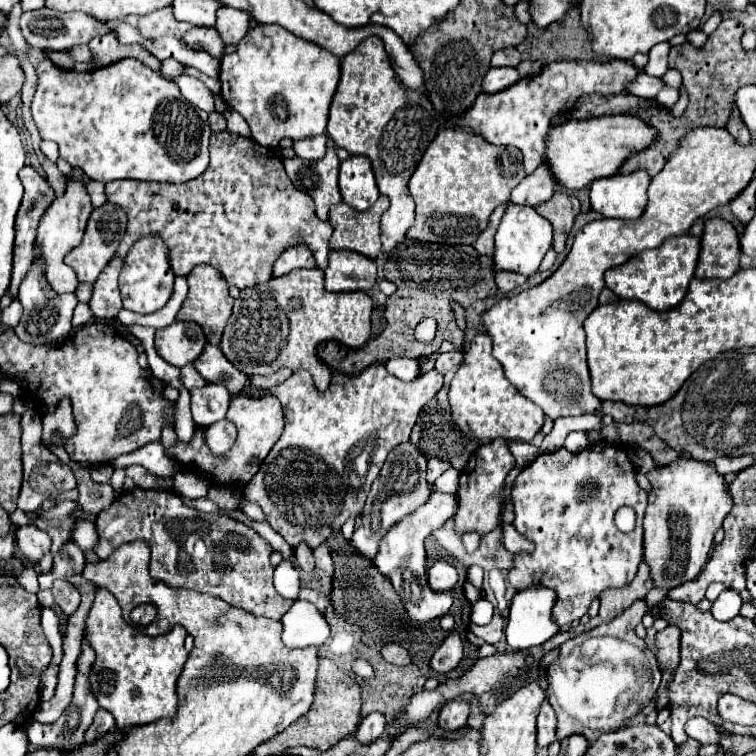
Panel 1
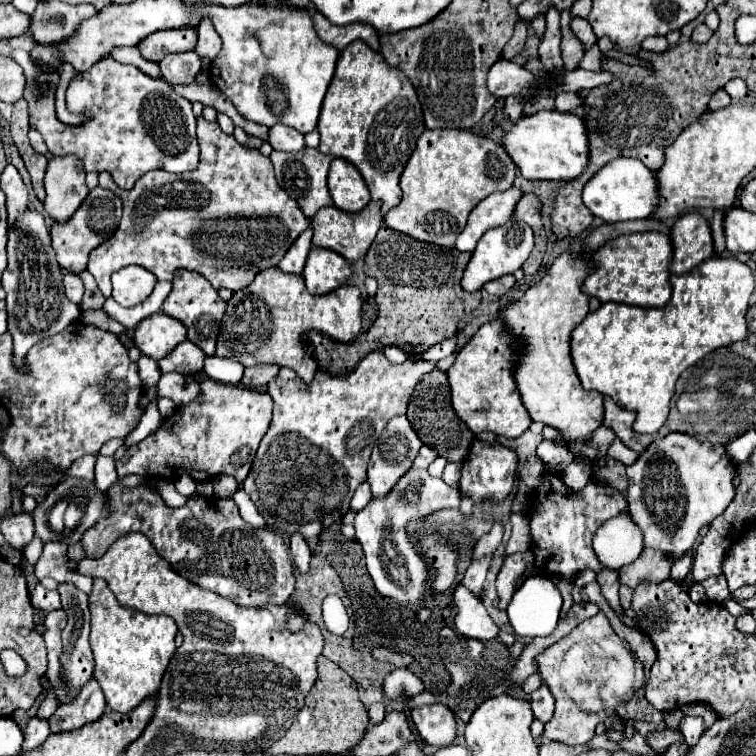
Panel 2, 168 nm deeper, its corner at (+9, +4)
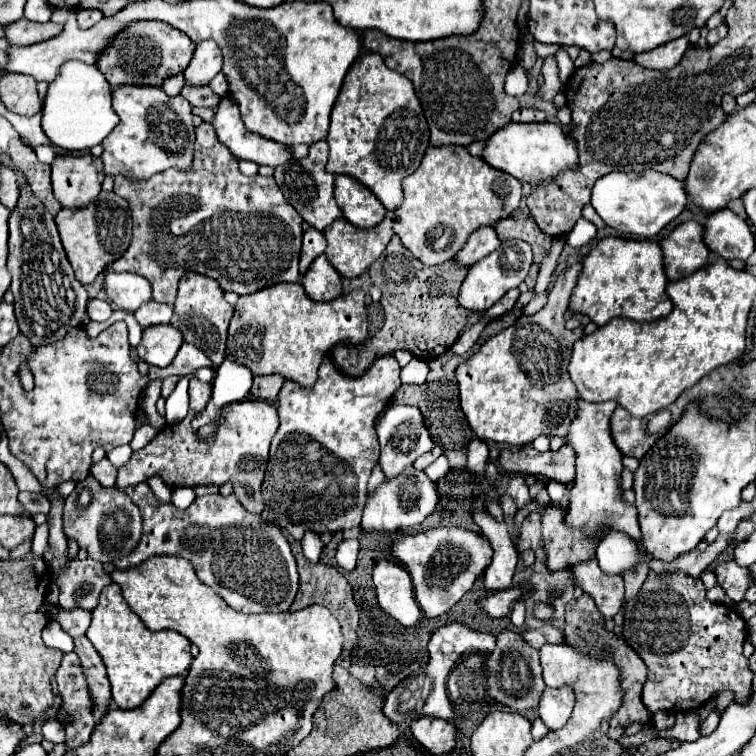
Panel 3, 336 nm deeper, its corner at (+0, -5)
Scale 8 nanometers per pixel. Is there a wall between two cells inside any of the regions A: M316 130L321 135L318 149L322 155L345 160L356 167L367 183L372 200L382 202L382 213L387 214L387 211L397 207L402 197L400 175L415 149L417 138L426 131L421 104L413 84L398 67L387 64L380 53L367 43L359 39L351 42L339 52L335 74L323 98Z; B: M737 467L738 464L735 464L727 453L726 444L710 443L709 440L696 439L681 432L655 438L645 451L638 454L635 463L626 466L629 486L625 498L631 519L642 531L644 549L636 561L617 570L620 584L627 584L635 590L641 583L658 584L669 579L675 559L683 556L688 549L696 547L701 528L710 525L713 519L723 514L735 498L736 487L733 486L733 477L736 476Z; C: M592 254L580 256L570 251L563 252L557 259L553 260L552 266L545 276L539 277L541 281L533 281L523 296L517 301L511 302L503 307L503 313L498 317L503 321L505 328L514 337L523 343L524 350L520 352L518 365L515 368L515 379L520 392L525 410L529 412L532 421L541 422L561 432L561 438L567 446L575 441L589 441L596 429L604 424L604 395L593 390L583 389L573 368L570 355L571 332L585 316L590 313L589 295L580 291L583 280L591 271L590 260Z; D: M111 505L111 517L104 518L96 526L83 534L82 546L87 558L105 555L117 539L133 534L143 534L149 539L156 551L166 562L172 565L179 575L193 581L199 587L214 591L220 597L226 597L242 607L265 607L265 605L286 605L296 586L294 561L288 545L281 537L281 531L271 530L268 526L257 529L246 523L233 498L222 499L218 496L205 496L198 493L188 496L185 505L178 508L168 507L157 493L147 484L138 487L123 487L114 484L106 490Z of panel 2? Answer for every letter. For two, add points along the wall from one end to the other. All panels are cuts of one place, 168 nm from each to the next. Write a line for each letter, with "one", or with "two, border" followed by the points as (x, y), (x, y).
A: one
B: two, border (644, 548), (650, 547), (663, 550), (674, 559)
C: one
D: one

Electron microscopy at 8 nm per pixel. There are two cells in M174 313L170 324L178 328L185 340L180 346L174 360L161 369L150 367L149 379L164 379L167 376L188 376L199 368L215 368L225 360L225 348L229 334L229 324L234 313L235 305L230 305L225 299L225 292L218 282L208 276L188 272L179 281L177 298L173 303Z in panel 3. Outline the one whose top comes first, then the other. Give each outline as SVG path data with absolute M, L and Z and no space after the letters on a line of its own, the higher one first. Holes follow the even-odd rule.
M188 272L179 281L177 298L173 303L174 313L170 324L178 328L185 342L195 344L206 354L213 367L220 366L225 360L225 348L229 334L229 324L235 305L230 305L225 299L225 292L218 282L208 276Z
M184 341L174 360L166 368L150 367L147 376L151 381L157 378L164 379L167 376L173 375L182 377L194 374L199 368L205 367L214 368L202 350L198 349L195 344Z

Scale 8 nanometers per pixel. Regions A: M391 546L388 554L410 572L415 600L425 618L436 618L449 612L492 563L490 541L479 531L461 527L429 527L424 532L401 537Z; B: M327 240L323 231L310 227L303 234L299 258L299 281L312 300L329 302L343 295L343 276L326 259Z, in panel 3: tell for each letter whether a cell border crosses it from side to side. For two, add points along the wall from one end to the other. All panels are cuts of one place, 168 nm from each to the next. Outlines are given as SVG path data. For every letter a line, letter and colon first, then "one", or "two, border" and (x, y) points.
A: one
B: two, border (324, 253), (320, 253), (309, 264), (303, 276)

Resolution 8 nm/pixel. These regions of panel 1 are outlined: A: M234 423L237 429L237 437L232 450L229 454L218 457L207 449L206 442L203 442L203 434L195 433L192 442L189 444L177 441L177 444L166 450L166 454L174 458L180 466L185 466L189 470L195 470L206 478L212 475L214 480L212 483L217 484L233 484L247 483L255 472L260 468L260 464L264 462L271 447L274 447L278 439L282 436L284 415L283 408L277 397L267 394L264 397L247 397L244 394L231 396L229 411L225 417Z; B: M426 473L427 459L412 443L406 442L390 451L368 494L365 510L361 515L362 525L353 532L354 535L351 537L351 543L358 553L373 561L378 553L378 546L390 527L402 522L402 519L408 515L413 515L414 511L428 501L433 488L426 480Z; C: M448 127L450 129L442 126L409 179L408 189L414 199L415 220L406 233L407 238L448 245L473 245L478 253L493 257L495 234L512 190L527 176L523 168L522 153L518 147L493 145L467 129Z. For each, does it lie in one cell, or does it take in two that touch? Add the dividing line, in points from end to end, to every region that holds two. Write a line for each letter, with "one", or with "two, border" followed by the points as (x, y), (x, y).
A: one
B: one
C: two, border (506, 204), (500, 204), (492, 212), (487, 224), (477, 235), (473, 244)

